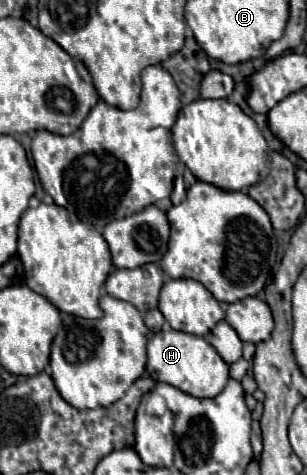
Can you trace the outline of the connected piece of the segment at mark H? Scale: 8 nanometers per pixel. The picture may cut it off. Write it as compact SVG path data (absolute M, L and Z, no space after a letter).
M172 328L160 330L148 340L146 370L152 378L156 378L156 382L166 382L196 398L214 398L228 382L228 364L220 358L210 342L206 342L202 336L178 332Z

